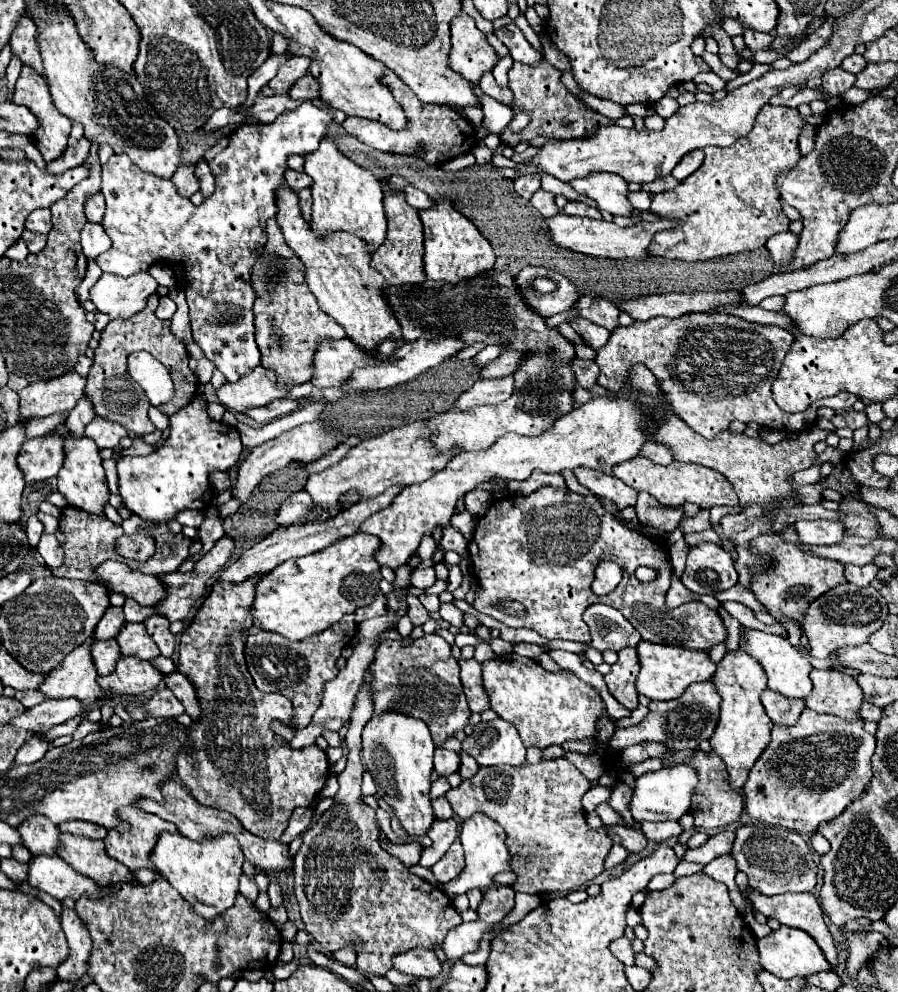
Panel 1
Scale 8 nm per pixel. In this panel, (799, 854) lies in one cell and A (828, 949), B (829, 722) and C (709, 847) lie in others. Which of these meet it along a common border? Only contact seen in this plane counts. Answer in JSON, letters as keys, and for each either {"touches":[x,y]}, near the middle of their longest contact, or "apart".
{"A":{"touches":[779,893]},"B":{"touches":[780,826]},"C":{"touches":[733,843]}}

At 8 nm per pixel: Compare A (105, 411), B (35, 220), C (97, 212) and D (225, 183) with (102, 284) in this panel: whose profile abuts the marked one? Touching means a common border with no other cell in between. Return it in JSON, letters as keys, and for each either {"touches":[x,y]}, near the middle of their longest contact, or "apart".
{"A":{"touches":[136,312]},"B":"apart","C":"apart","D":{"touches":[124,276]}}

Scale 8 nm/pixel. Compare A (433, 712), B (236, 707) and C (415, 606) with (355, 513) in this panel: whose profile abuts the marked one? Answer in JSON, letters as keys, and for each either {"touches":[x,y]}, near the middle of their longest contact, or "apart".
{"A":"apart","B":{"touches":[238,582]},"C":"apart"}

